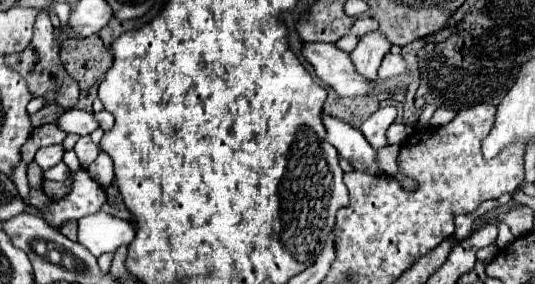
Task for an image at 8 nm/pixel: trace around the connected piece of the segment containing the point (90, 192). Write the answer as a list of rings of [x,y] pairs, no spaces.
[[[84,170],[74,172],[74,186],[70,194],[52,204],[50,212],[42,212],[50,226],[60,228],[68,220],[80,220],[92,212],[98,212],[106,202],[106,192]]]

